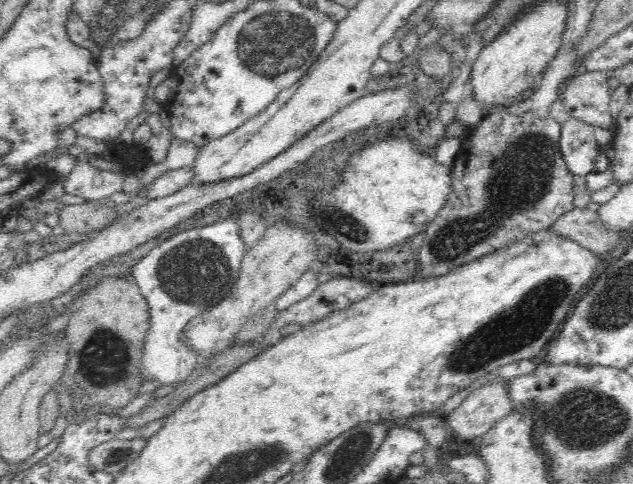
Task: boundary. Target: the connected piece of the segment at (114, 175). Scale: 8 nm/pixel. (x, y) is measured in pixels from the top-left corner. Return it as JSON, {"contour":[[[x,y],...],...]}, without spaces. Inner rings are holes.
{"contour":[[[85,155],[77,157],[73,172],[66,177],[64,189],[67,194],[75,194],[85,201],[107,200],[115,193],[122,192],[123,182],[127,175],[125,169],[101,171],[87,163]]]}

